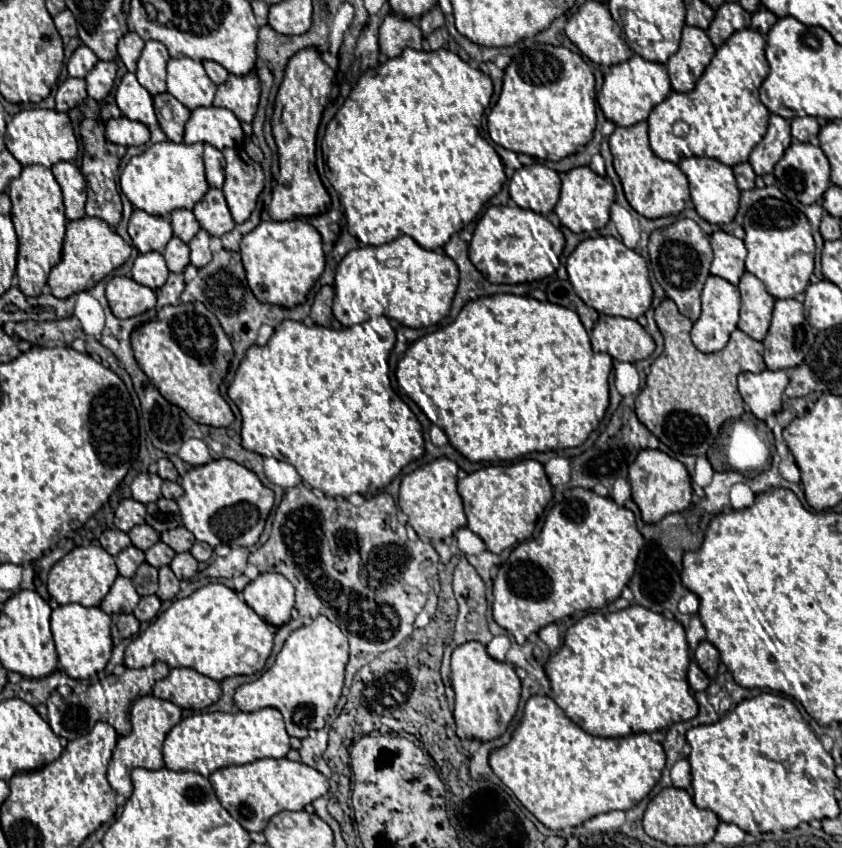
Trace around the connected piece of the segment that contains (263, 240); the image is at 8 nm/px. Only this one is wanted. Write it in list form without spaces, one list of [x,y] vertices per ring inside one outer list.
[[[300,218],[288,222],[260,222],[242,238],[240,254],[248,286],[256,300],[284,308],[294,308],[306,302],[312,286],[322,276],[326,262],[320,234]]]

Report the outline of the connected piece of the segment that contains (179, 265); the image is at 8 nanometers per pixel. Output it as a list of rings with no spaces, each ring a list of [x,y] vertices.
[[[176,236],[168,242],[168,246],[162,252],[162,256],[164,256],[166,264],[168,264],[168,270],[176,272],[176,274],[180,274],[188,266],[188,262],[190,262],[188,260],[188,256],[190,256],[188,246],[180,238],[176,238]]]

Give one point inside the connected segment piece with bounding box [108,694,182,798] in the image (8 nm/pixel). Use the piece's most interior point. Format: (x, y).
(152, 718)

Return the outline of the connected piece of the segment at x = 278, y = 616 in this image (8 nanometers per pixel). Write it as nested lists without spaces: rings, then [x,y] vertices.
[[[276,572],[260,574],[242,590],[244,602],[268,624],[280,628],[284,626],[294,608],[294,588],[292,584]]]

